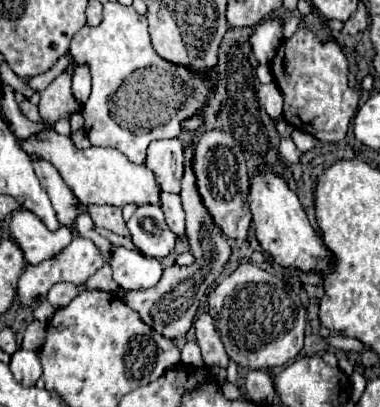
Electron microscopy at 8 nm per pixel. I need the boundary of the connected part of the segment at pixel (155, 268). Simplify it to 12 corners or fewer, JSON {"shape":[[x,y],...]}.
{"shape":[[125,246],[109,256],[113,280],[123,290],[153,288],[161,262]]}

